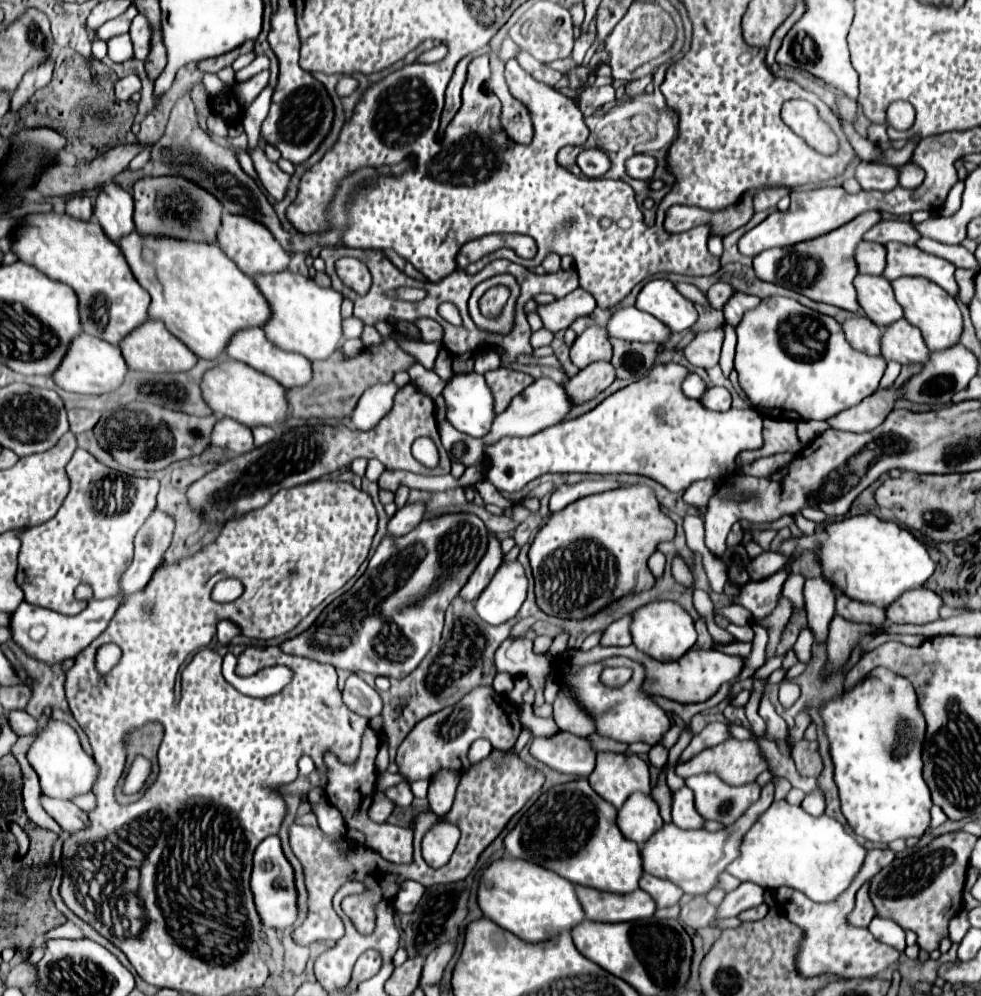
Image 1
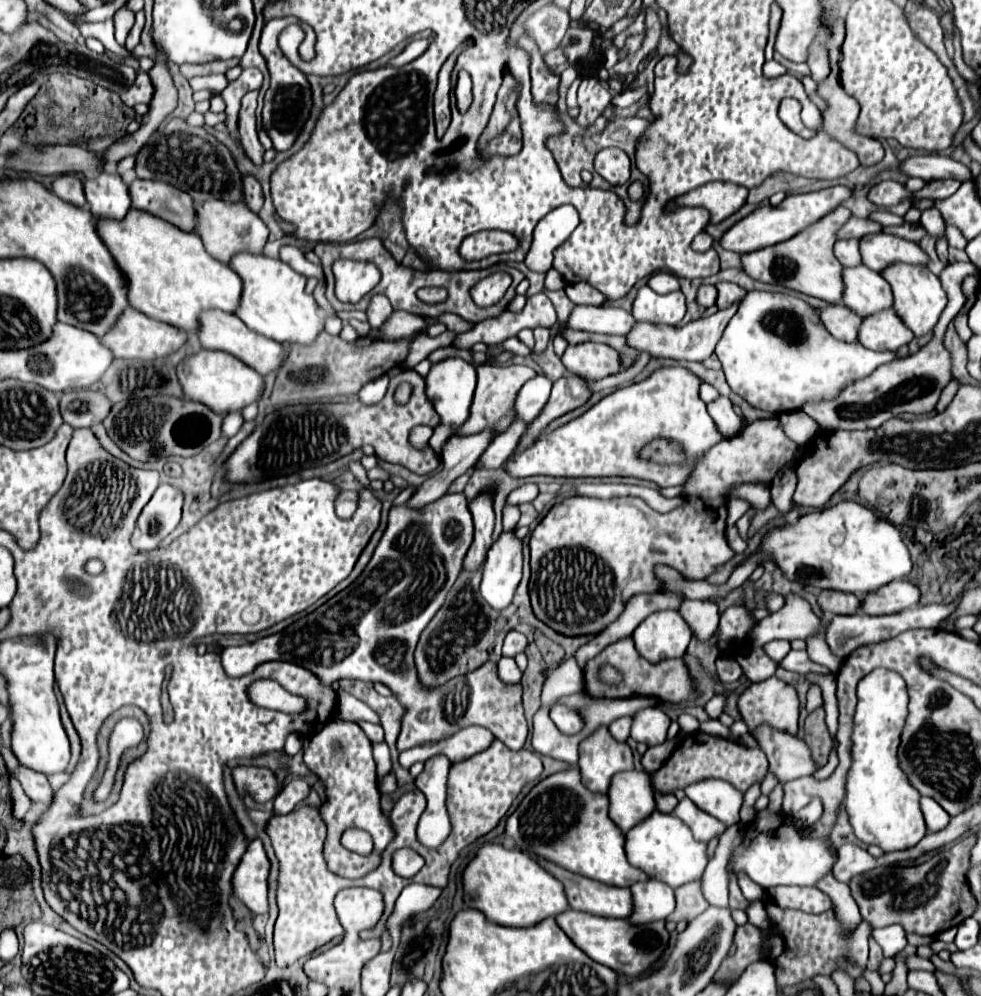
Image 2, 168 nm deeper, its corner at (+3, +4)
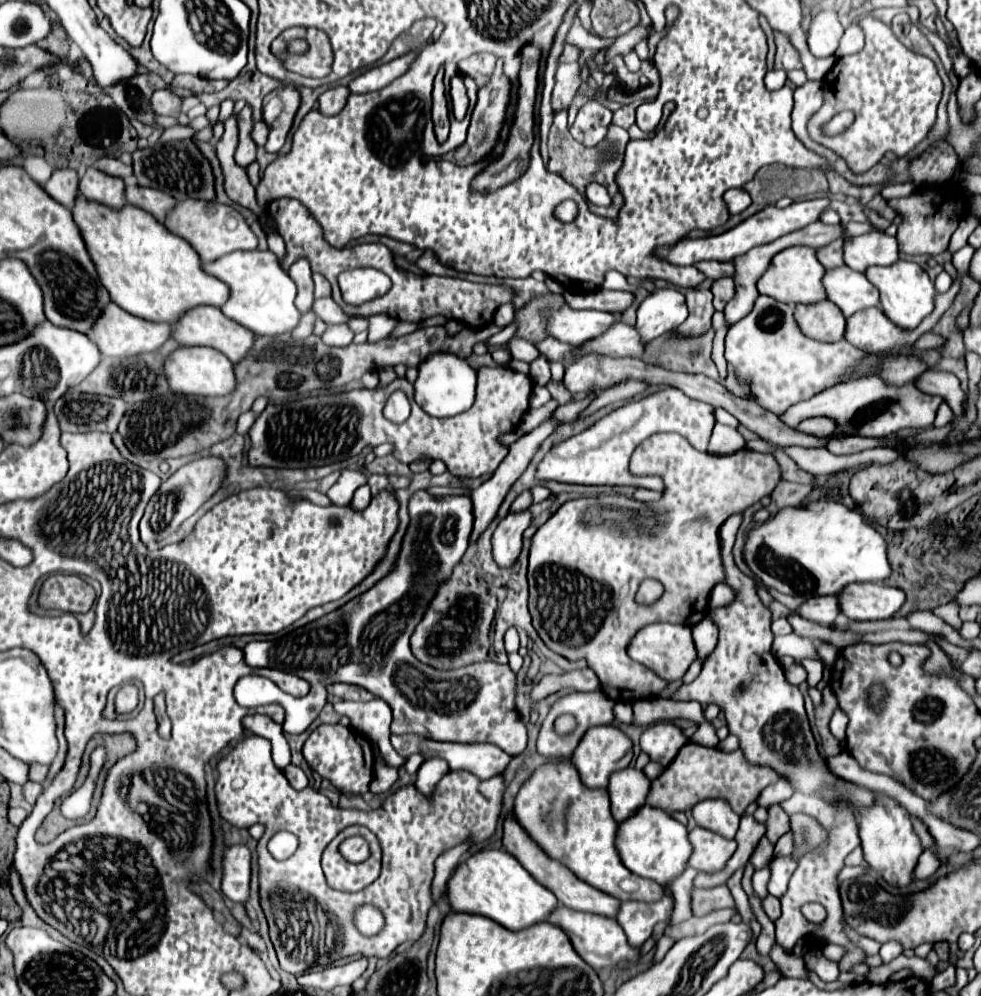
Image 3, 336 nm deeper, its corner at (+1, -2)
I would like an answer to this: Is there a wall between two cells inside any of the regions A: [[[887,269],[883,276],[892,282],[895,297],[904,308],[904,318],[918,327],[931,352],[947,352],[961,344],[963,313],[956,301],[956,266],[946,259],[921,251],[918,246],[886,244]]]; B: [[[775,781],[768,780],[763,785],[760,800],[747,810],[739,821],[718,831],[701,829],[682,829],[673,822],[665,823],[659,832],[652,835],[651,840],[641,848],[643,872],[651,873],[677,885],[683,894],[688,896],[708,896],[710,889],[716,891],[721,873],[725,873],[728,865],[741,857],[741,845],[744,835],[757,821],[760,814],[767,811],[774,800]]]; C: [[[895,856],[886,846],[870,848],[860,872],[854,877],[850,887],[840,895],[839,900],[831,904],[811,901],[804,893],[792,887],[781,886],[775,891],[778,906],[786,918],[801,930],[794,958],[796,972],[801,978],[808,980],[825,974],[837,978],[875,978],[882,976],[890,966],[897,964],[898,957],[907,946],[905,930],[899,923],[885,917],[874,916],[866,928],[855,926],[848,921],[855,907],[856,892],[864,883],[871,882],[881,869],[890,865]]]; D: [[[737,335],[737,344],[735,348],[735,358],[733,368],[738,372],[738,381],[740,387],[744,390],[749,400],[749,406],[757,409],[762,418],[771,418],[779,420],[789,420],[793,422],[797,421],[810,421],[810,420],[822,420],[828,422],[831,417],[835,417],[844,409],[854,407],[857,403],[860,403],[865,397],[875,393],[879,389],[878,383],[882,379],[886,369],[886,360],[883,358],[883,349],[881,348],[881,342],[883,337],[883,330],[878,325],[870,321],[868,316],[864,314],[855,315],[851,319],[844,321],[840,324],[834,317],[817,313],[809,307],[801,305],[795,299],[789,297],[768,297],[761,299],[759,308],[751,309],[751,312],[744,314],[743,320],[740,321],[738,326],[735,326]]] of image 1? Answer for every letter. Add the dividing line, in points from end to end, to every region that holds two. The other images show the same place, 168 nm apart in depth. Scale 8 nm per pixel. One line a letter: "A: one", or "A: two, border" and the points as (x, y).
A: two, border (892, 282), (903, 276), (924, 277), (938, 284), (955, 298)
B: one
C: two, border (867, 927), (876, 938), (900, 952)
D: two, border (842, 324), (841, 328), (845, 338), (851, 346), (871, 356), (882, 356)

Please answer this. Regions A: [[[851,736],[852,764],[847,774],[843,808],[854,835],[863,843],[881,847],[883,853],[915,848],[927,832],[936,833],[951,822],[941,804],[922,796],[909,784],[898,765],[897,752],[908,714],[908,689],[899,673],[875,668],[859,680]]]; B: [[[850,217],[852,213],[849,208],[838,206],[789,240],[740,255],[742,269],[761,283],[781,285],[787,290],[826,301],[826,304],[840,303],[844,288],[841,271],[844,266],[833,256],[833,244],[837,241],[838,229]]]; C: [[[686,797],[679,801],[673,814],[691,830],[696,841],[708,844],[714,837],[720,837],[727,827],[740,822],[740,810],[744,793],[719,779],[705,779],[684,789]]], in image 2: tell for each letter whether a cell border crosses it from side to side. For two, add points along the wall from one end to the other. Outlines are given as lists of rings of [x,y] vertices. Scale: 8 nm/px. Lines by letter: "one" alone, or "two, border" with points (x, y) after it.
A: two, border (922, 796), (918, 801), (919, 808), (928, 831)
B: one
C: two, border (686, 797), (703, 811), (708, 812), (727, 826)

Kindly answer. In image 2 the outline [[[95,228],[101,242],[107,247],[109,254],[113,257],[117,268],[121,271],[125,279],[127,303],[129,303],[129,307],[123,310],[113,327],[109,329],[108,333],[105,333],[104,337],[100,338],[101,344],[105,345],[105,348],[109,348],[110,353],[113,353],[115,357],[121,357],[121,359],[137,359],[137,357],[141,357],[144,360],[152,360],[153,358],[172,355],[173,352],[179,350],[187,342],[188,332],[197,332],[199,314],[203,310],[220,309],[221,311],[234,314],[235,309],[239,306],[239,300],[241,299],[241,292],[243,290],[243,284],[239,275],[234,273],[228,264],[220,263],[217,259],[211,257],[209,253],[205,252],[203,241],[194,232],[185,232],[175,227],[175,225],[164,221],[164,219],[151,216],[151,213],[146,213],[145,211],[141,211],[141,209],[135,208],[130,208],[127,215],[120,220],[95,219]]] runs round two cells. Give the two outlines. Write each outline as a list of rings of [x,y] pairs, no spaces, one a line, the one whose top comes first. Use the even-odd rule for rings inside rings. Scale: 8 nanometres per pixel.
[[[130,208],[120,220],[95,219],[95,228],[125,279],[127,303],[132,309],[186,332],[197,332],[199,314],[203,310],[220,309],[234,314],[239,306],[243,290],[239,275],[228,264],[220,263],[205,252],[203,241],[194,232],[185,232],[164,219],[135,208]]]
[[[131,307],[125,308],[113,327],[109,329],[108,333],[105,333],[104,337],[100,338],[101,344],[105,345],[105,348],[109,348],[110,353],[113,353],[115,357],[121,357],[121,359],[141,357],[144,360],[172,355],[187,342],[187,339],[188,332],[185,330],[151,319]]]

